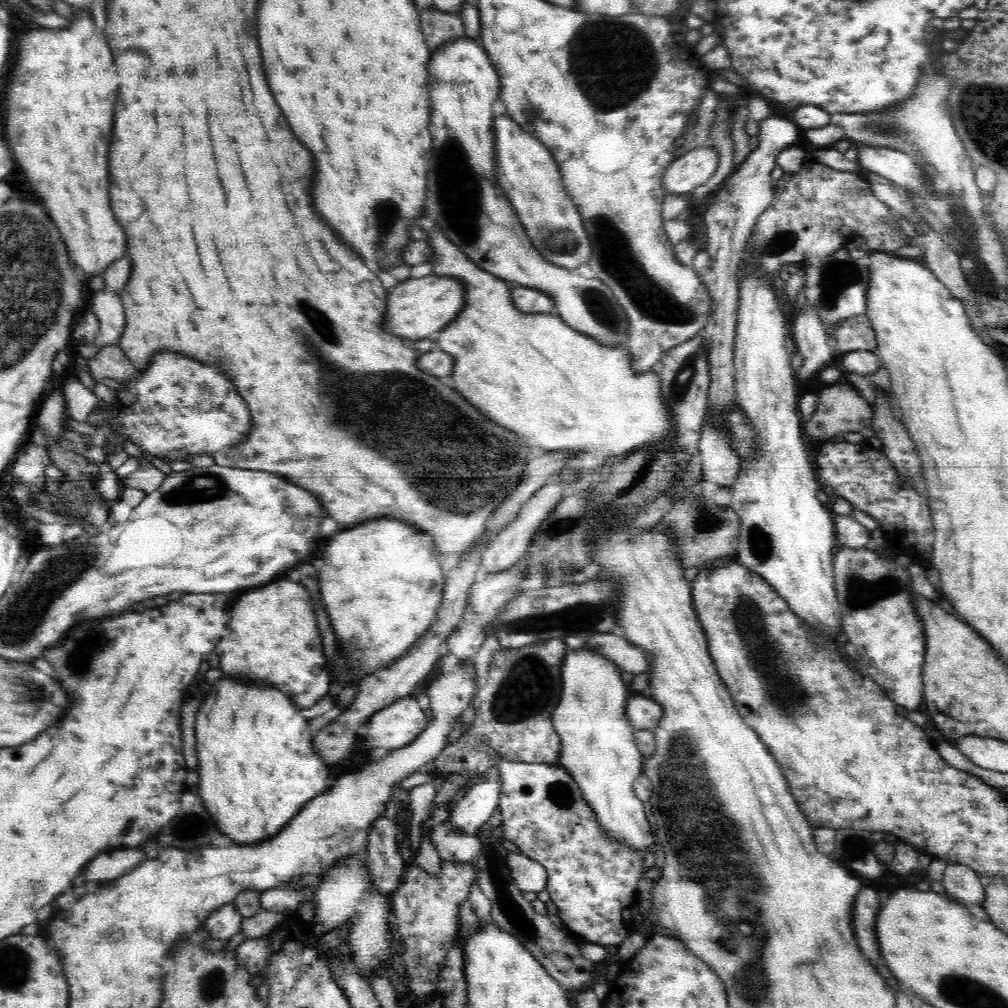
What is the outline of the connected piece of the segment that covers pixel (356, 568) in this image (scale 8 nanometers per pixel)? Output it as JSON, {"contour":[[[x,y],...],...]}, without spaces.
{"contour":[[[398,520],[366,522],[334,536],[332,542],[326,546],[324,562],[326,564],[318,576],[320,598],[344,654],[350,658],[350,674],[354,680],[338,694],[336,704],[350,706],[358,692],[359,683],[368,674],[374,674],[388,664],[394,664],[432,626],[437,617],[438,606],[442,602],[446,579],[436,552],[432,552],[426,542],[422,542],[420,534],[414,528]]]}

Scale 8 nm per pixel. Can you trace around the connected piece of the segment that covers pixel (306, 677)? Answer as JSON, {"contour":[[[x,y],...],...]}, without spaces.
{"contour":[[[278,578],[268,582],[264,588],[252,590],[244,600],[232,600],[226,634],[220,638],[216,646],[216,654],[220,656],[220,668],[224,676],[246,679],[258,685],[274,685],[292,697],[294,690],[294,703],[300,709],[308,709],[318,701],[326,698],[331,686],[331,677],[326,668],[326,658],[322,652],[322,636],[316,626],[315,608],[308,589],[298,581]]]}

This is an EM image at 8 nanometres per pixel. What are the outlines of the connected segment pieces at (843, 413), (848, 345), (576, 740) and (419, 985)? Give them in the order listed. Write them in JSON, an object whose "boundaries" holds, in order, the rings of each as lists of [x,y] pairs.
{"boundaries":[[[[845,384],[837,386],[827,386],[817,396],[817,408],[810,422],[804,426],[806,434],[812,438],[818,438],[825,441],[837,439],[842,433],[858,432],[861,433],[864,428],[871,428],[873,422],[874,409],[861,396],[860,392],[852,385]]],[[[857,314],[837,324],[831,340],[837,353],[859,350],[874,351],[876,339],[872,323],[866,314]]],[[[590,649],[568,650],[563,665],[560,700],[551,716],[554,730],[559,734],[562,745],[561,755],[558,758],[559,765],[564,767],[578,783],[582,797],[594,809],[596,819],[608,837],[626,843],[630,849],[644,851],[644,854],[651,847],[659,850],[656,836],[652,831],[653,826],[648,821],[647,805],[636,796],[633,789],[633,782],[638,775],[642,774],[644,760],[635,743],[635,728],[628,723],[624,713],[626,702],[633,695],[631,686],[624,684],[623,671],[618,666],[615,666],[608,657]]],[[[442,862],[442,871],[440,875],[426,873],[418,865],[406,869],[405,879],[394,891],[392,900],[393,916],[397,921],[398,930],[402,939],[403,953],[401,958],[405,965],[404,986],[407,986],[406,992],[411,992],[418,998],[423,998],[436,993],[438,986],[438,974],[440,968],[446,964],[447,950],[454,946],[459,932],[459,915],[460,910],[469,907],[470,889],[475,880],[474,862],[468,864],[456,864],[455,862]]]]}

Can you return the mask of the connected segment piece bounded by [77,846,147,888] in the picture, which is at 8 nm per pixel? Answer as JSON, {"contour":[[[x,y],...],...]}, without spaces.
{"contour":[[[142,846],[101,854],[86,866],[77,883],[81,888],[84,888],[84,885],[91,881],[106,882],[108,880],[110,882],[118,876],[128,874],[146,859],[146,853]]]}

